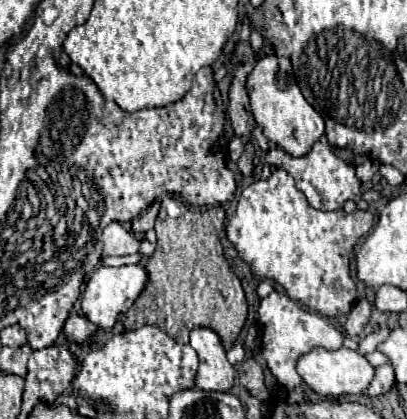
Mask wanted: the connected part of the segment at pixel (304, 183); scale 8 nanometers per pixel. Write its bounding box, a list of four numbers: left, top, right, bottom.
[265,141,361,211]

